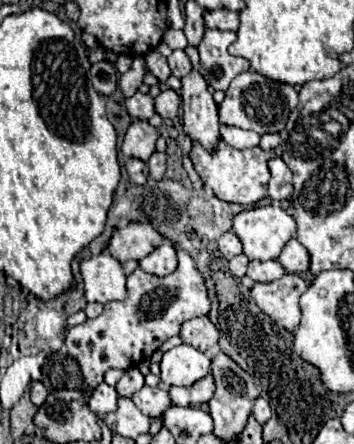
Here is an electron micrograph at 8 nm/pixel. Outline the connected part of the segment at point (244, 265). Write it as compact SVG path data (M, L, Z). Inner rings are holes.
M238 255L238 257L234 257L228 265L230 265L232 275L244 277L244 275L246 275L246 269L248 269L248 259L246 259L246 255Z

